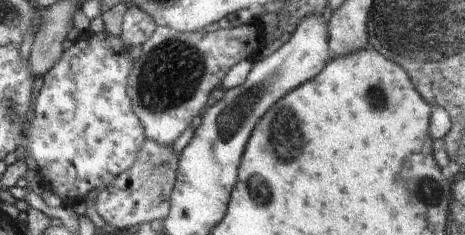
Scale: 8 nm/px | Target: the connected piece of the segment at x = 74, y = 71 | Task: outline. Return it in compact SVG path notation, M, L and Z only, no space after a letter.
M107 30L99 33L81 33L80 36L73 42L73 46L62 53L60 60L50 69L50 72L43 78L42 88L40 88L40 94L36 100L36 116L34 121L28 130L26 136L26 149L28 154L34 159L34 162L38 165L38 172L41 176L40 186L44 190L50 190L54 194L58 194L64 204L74 204L81 202L85 199L90 190L94 188L107 187L112 181L115 180L121 172L128 170L135 161L136 155L139 153L141 144L145 141L145 134L139 118L134 114L132 110L132 103L128 96L127 78L132 68L134 60L129 60L128 52L130 47L123 41L121 36L114 36Z

